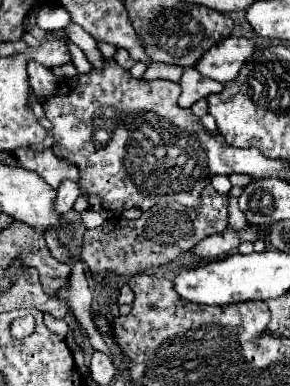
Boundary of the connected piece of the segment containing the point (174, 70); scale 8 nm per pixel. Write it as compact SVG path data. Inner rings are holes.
M152 63L142 77L144 79L170 79L170 81L178 83L182 71L184 69L180 69L180 67L172 67L172 65L164 65L164 63Z

